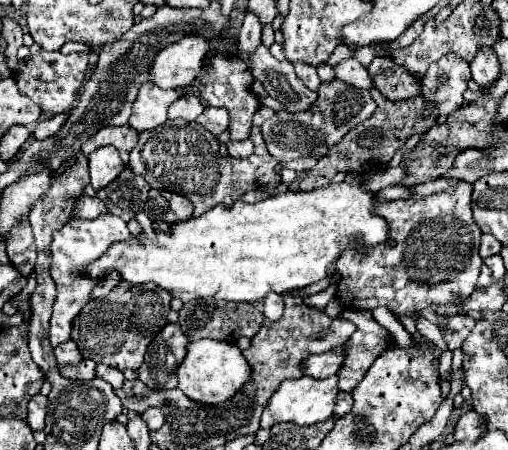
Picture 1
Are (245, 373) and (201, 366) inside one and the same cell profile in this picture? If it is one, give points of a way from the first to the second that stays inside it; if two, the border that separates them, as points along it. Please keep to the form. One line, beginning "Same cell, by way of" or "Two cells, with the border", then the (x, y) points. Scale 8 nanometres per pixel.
Same cell, by way of (223, 369)

